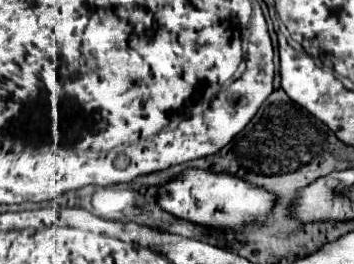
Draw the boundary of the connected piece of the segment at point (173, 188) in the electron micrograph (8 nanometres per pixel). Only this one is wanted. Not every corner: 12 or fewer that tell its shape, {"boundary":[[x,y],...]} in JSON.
{"boundary":[[187,169],[159,191],[203,227],[263,221],[275,197],[227,173]]}

